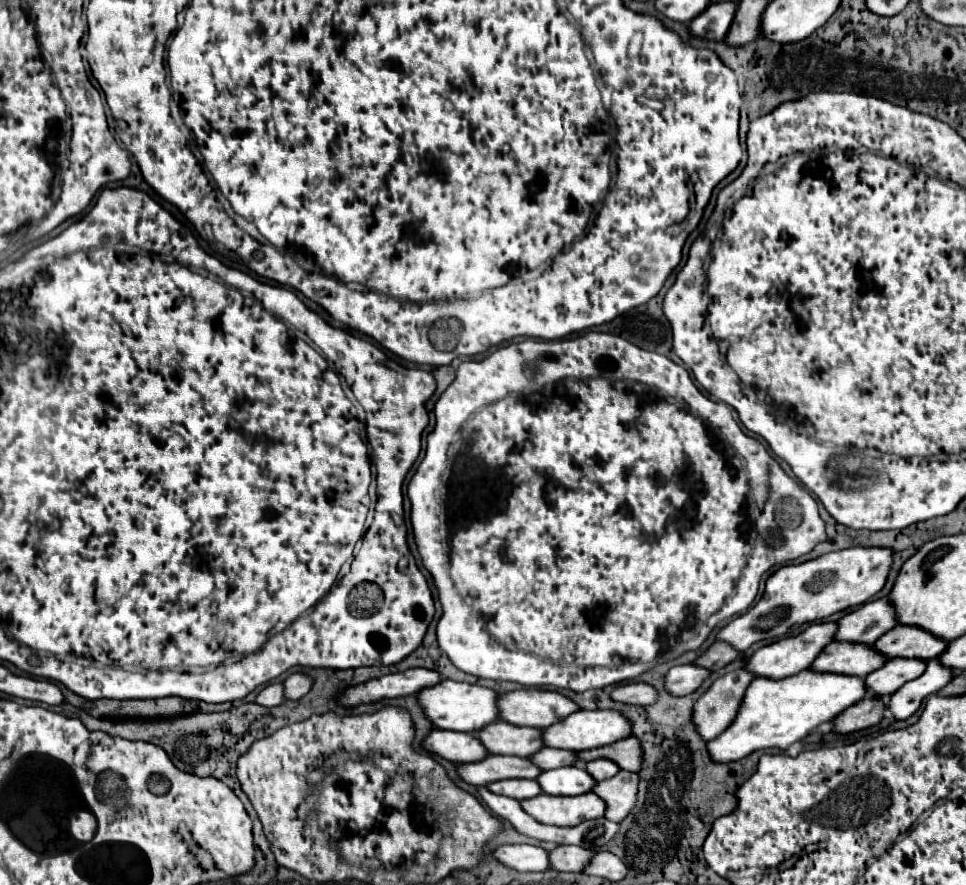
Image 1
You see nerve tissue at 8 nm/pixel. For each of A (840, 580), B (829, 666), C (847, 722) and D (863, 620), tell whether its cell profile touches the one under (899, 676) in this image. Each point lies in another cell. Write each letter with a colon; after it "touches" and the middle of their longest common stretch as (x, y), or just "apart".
A: apart
B: touches (875, 670)
C: touches (873, 696)
D: apart

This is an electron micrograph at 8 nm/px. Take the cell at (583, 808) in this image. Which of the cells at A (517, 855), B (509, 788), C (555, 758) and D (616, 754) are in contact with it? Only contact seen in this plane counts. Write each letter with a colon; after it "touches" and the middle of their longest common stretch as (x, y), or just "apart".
A: apart
B: touches (530, 798)
C: apart
D: apart

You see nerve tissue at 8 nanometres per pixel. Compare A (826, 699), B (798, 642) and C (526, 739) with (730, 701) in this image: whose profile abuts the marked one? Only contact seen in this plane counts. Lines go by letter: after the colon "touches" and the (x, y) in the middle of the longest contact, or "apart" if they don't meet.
A: touches (736, 713)
B: touches (746, 670)
C: apart

